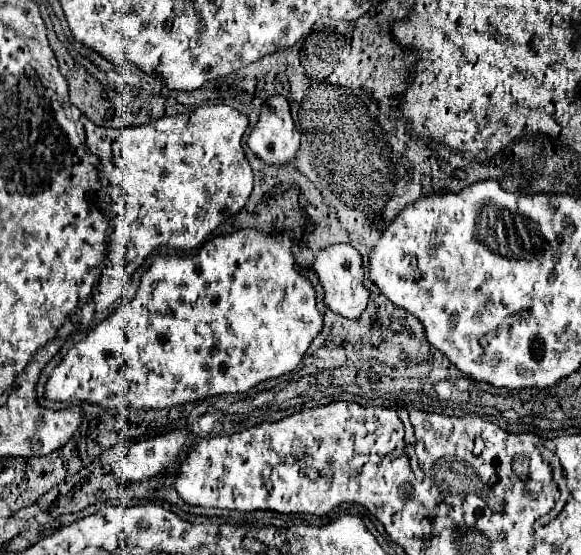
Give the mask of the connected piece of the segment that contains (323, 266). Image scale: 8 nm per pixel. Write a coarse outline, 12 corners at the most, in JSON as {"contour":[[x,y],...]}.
{"contour":[[331,245],[313,271],[325,305],[357,319],[367,301],[365,265],[353,245]]}

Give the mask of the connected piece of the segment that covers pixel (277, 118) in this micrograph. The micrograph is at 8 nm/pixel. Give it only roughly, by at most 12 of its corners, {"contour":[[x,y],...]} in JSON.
{"contour":[[285,97],[263,105],[247,145],[269,167],[297,159]]}

